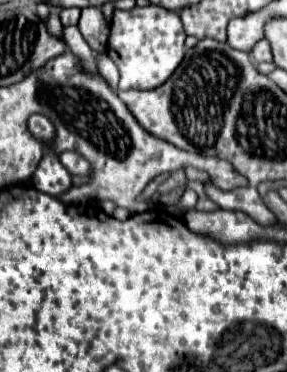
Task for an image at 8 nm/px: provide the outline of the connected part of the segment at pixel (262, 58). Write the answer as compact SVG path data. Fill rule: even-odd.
M259 40L257 46L253 46L251 50L251 56L255 62L271 62L271 48L269 48L269 42L267 40Z

